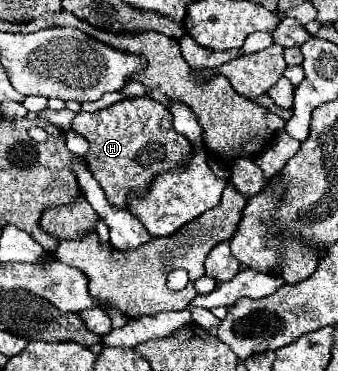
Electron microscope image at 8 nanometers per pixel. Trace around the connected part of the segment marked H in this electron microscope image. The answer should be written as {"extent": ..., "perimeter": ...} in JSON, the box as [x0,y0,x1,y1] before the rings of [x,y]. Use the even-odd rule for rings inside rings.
{"extent":[72,97,192,207],"perimeter":[[[150,97],[124,99],[124,101],[118,101],[118,103],[102,109],[102,111],[96,111],[96,113],[82,111],[72,121],[72,129],[90,141],[90,153],[86,155],[88,169],[94,175],[94,179],[100,183],[100,187],[104,189],[108,201],[116,207],[126,207],[128,191],[144,193],[148,189],[148,183],[152,181],[152,177],[158,175],[160,171],[168,171],[172,167],[184,165],[186,155],[190,155],[190,151],[192,151],[190,141],[174,131],[170,111],[162,103],[158,103]]]}

